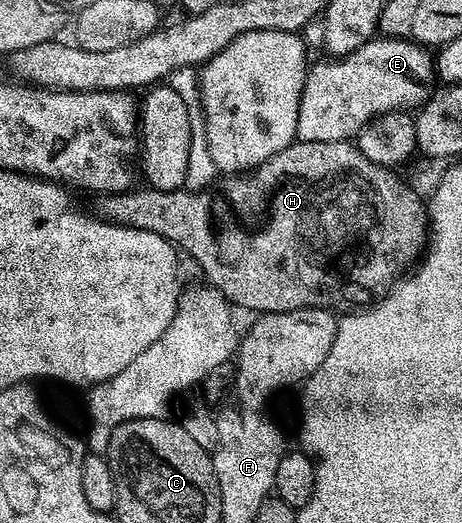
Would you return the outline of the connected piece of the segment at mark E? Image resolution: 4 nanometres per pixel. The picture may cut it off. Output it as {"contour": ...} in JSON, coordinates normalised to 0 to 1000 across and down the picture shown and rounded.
{"contour":[[[805,73],[799,82],[784,84],[773,96],[764,96],[753,107],[738,107],[719,113],[719,122],[682,122],[675,120],[665,134],[665,155],[652,180],[652,203],[647,205],[647,224],[643,226],[643,260],[647,268],[667,268],[669,272],[729,272],[732,268],[758,270],[775,262],[786,250],[788,241],[801,237],[805,229],[820,222],[831,222],[838,214],[861,214],[866,210],[898,210],[924,197],[935,182],[937,166],[933,159],[944,159],[946,140],[933,107],[922,90],[913,84],[898,84],[892,76],[851,76],[844,73]]]}

